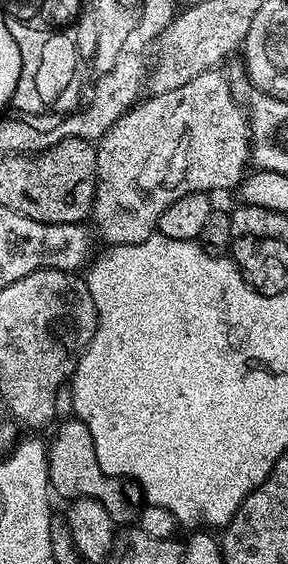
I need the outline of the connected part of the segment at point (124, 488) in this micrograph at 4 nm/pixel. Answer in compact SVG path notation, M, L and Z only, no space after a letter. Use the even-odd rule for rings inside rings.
M75 416L64 419L56 430L52 440L49 439L48 449L48 482L51 491L65 500L73 500L78 497L93 497L106 506L112 521L119 525L127 525L135 514L140 504L143 505L143 492L136 481L127 479L115 479L104 474L98 465L97 450L94 449L93 435L89 426Z

